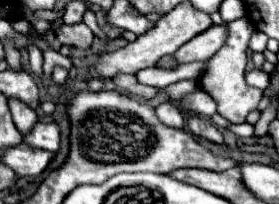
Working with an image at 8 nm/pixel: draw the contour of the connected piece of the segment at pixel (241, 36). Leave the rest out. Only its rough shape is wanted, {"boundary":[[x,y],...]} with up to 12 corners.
{"boundary":[[229,22],[223,48],[199,78],[233,124],[257,110],[263,90],[245,84],[253,24]]}

